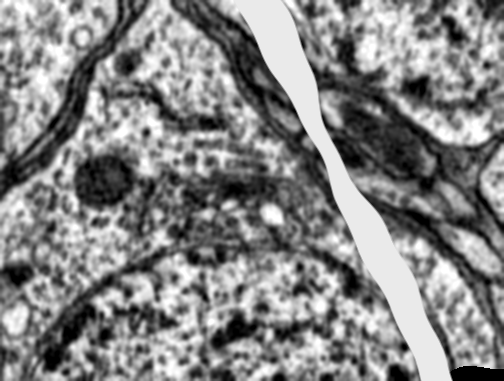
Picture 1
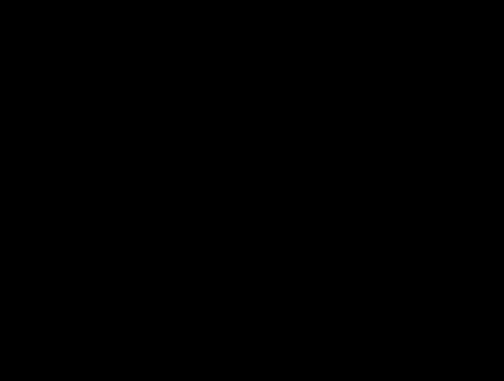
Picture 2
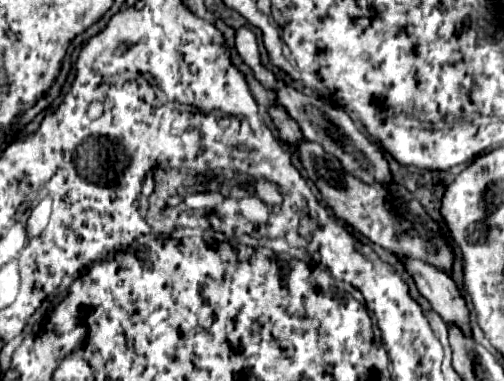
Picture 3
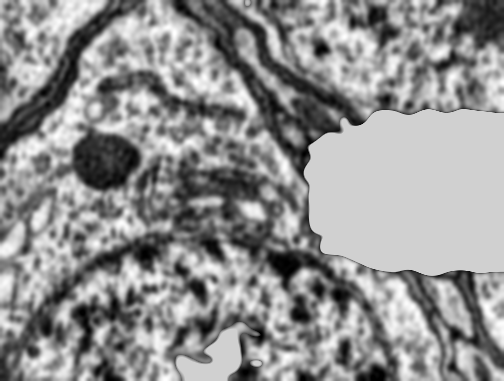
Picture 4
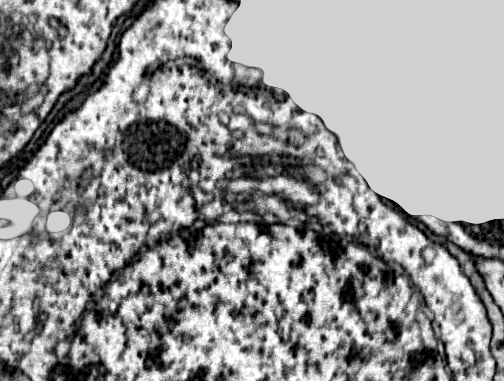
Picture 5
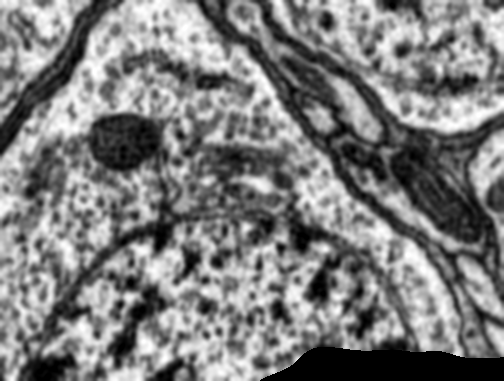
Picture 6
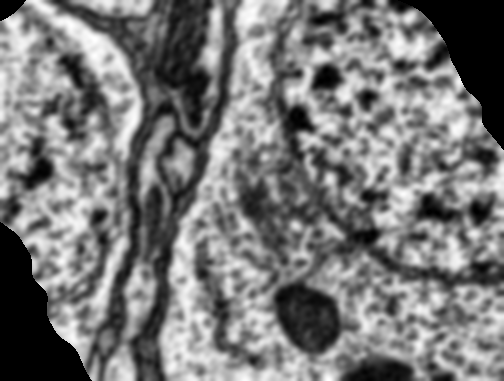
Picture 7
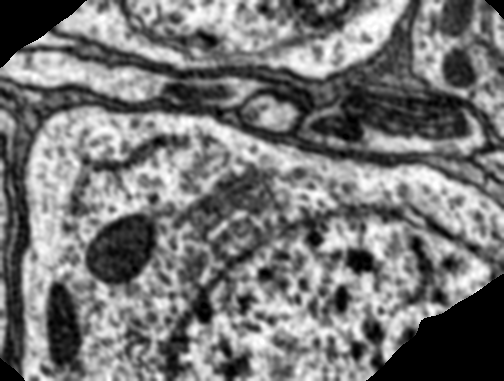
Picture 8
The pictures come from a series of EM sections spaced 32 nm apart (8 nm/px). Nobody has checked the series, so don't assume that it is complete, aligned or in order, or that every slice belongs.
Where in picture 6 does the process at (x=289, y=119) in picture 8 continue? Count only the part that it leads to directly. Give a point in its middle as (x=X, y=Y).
(x=321, y=118)

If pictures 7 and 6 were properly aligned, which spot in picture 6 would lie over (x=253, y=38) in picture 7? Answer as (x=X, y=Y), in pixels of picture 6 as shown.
(x=391, y=249)

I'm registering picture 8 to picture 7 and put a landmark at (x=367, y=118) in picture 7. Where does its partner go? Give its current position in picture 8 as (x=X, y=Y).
(x=320, y=301)

